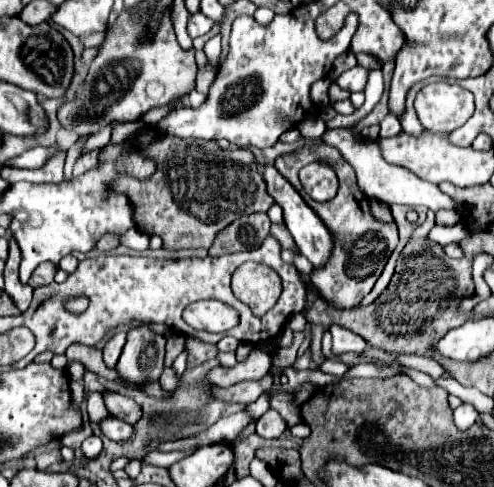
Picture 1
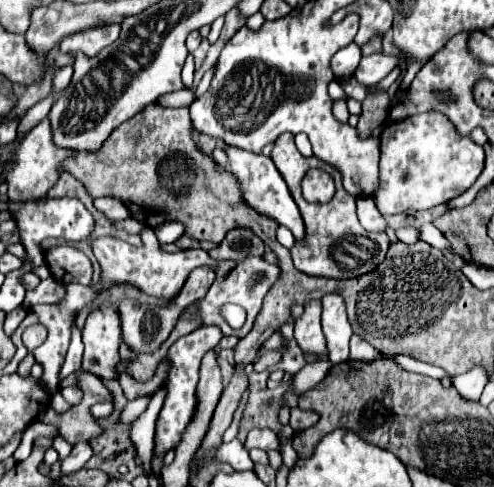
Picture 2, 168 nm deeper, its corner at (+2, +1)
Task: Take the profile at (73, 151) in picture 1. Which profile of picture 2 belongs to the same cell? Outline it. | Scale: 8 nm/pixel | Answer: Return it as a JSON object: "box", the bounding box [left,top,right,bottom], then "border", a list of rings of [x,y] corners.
{"box":[93,197,131,220],"border":[[[100,197],[93,201],[96,209],[104,213],[104,215],[111,220],[123,220],[130,217],[131,213],[126,205],[114,197]]]}

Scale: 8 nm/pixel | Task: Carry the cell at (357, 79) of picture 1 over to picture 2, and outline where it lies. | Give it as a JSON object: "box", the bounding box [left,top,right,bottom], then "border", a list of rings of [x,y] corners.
{"box":[355,53,401,87],"border":[[[377,53],[377,55],[369,55],[363,57],[357,71],[355,71],[355,79],[367,87],[377,85],[379,81],[383,81],[397,65],[399,65],[401,57],[397,55],[387,55],[387,53]]]}

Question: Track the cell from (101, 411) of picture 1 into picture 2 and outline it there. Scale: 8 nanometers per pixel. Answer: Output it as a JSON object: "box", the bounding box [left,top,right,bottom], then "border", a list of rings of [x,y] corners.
{"box":[61,385,83,405],"border":[[[71,385],[71,387],[61,389],[61,395],[63,395],[63,399],[65,399],[69,405],[77,405],[77,403],[81,401],[81,397],[83,397],[83,393],[81,393],[81,389],[79,389],[77,385]]]}

